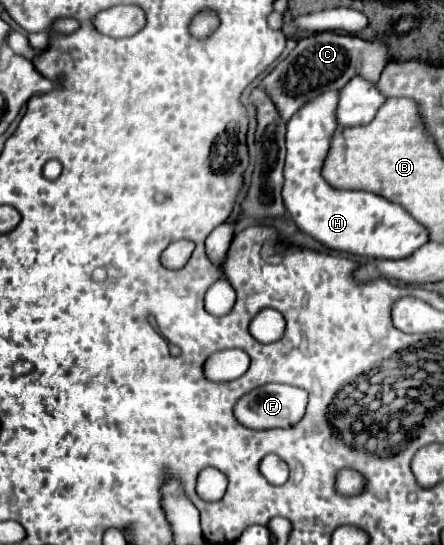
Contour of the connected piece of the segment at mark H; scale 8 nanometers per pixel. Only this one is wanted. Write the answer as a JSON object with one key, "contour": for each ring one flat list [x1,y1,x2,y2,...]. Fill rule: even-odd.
{"contour":[[338,92,322,94,322,98,314,98,314,102,308,102,306,106,302,106,302,110,298,110,298,114,294,114,286,124,288,154,286,154,286,166,284,166,282,198,284,198,284,206,288,210,288,216,302,232,310,234,312,238,316,238,330,250,348,252,348,254,356,254,356,256,364,256,364,258,390,258,390,260,406,258,416,248,420,248,422,244,428,242,428,232,424,230,424,226,420,226,398,204,392,204,392,202,384,200,382,196,376,196,370,192,336,190,330,184,326,184,326,180,320,174,322,162,324,162,328,146,330,146,330,136,336,130,336,122,334,122,336,104,338,104]]}

